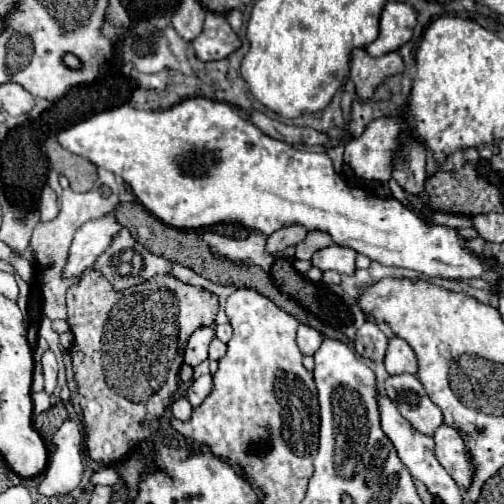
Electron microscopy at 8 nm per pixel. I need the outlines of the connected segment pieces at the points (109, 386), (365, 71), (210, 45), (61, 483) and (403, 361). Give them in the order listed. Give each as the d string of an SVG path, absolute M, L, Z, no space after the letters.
M84 271L78 283L68 289L66 303L74 335L74 345L70 349L72 371L84 415L88 455L94 461L112 463L122 459L138 441L158 429L158 417L168 409L168 405L172 405L178 391L178 371L184 363L182 351L186 341L198 327L214 325L218 315L218 297L206 289L186 285L168 273L154 275L142 285L116 293L110 283L102 281L98 271Z
M354 49L350 59L350 79L356 85L356 93L362 101L370 99L388 77L400 75L404 71L404 61L400 53L392 51L382 57L370 57L364 49Z
M208 11L202 33L192 41L196 57L200 61L226 59L230 53L240 49L240 39L226 21L226 15Z
M66 419L52 437L52 449L38 493L46 497L66 495L78 487L82 475L82 431L74 419Z
M390 337L388 339L388 349L386 349L384 365L386 365L386 371L390 375L416 373L416 369L418 369L416 355L414 355L412 347L404 339L400 339L400 337Z

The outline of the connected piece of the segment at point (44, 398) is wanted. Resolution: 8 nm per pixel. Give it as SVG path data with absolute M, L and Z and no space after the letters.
M40 391L40 393L32 393L32 403L34 403L34 415L40 415L42 411L46 411L46 409L52 407L50 397L48 397L44 391Z

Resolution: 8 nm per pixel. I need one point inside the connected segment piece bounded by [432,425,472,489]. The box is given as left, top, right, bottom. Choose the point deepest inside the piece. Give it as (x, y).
(448, 447)

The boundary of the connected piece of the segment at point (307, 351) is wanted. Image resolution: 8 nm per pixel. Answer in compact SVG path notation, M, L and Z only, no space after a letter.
M300 323L298 325L298 333L296 333L296 343L298 343L298 347L300 347L300 351L304 355L314 355L314 351L322 343L322 335L314 327Z

